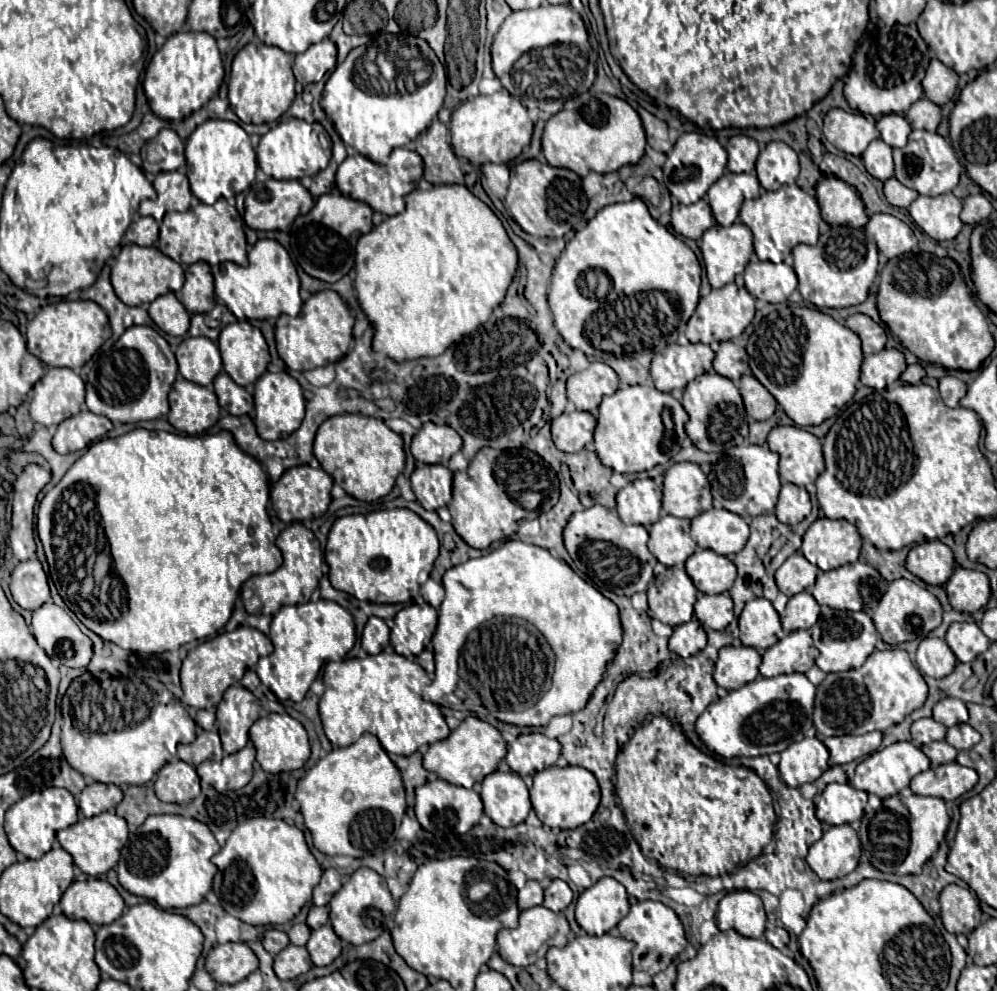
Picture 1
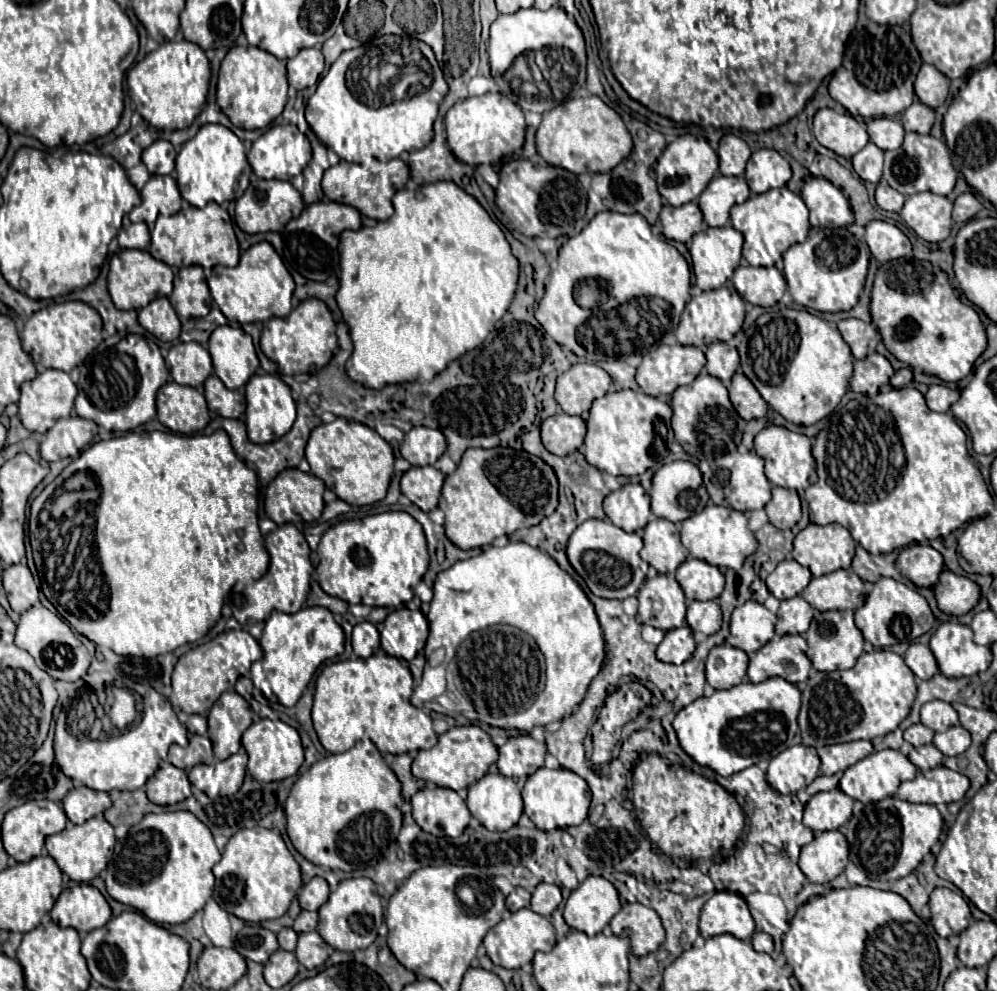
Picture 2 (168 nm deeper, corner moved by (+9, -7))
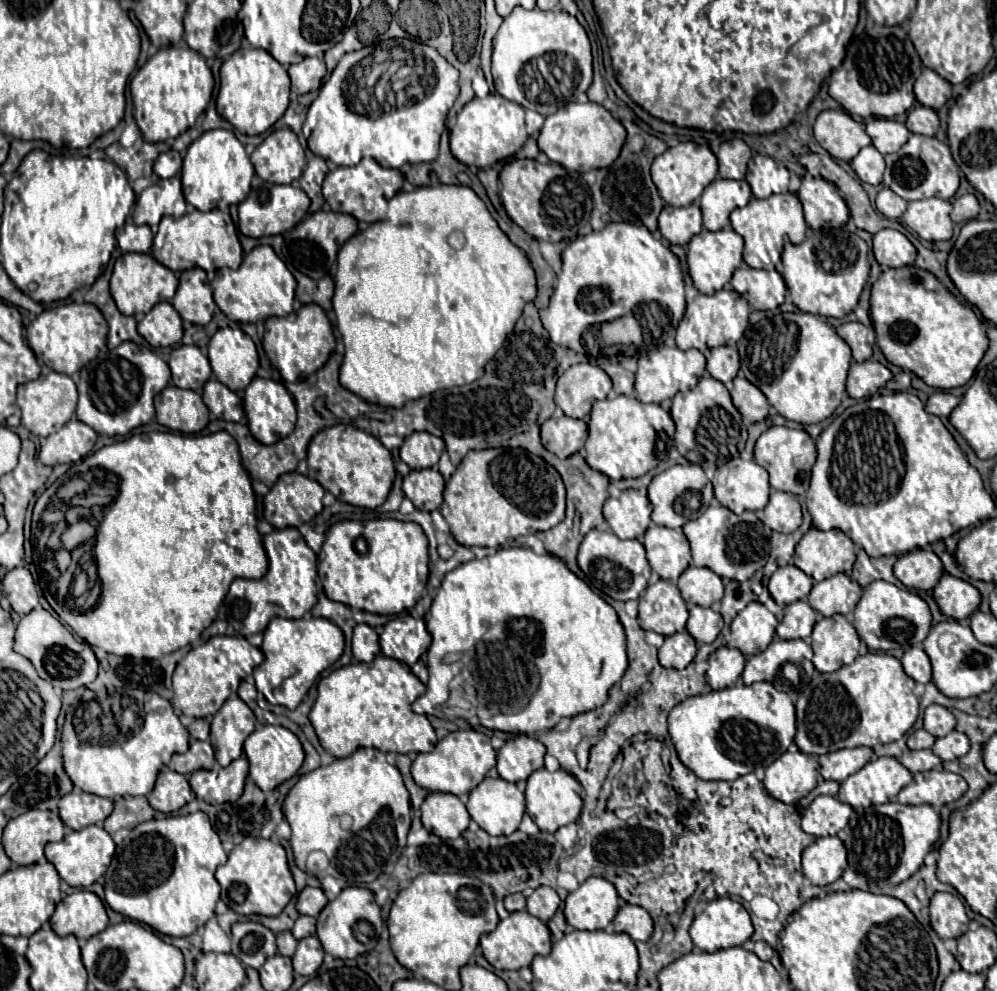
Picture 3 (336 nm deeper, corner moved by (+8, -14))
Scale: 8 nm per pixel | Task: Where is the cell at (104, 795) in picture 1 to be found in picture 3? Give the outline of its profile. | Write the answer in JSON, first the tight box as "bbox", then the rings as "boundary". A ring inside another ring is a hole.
{"bbox":[59,790,113,830],"boundary":[[[73,790],[59,800],[59,814],[65,826],[71,830],[81,830],[91,824],[103,822],[113,812],[113,802],[83,790]]]}

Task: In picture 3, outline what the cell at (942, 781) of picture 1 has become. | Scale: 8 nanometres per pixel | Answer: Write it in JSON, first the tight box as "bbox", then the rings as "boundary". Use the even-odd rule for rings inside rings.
{"bbox":[899,770,967,806],"boundary":[[[929,770],[913,776],[913,782],[899,792],[901,804],[943,806],[959,800],[967,790],[967,782],[947,770]]]}

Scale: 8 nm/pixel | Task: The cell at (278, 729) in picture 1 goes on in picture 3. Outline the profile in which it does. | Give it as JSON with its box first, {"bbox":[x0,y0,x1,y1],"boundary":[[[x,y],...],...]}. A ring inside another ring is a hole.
{"bbox":[243,724,305,792],"boundary":[[[269,724],[259,726],[259,728],[245,740],[243,750],[245,750],[247,758],[249,758],[249,776],[251,776],[253,782],[255,782],[261,790],[265,790],[265,792],[277,788],[277,786],[283,784],[285,780],[291,780],[291,778],[297,774],[297,770],[301,768],[303,758],[305,758],[303,746],[301,746],[299,738],[297,738],[291,730],[287,730],[287,728],[283,728],[283,726],[269,726]]]}

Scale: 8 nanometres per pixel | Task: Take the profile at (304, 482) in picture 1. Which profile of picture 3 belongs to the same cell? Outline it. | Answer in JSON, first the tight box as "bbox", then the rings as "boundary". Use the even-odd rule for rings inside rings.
{"bbox":[263,472,325,528],"boundary":[[[289,472],[289,474],[283,474],[275,486],[269,490],[269,494],[265,496],[265,502],[263,502],[263,516],[265,520],[275,526],[275,528],[287,528],[287,526],[301,526],[301,524],[307,524],[311,522],[321,510],[324,505],[321,504],[321,500],[325,495],[325,490],[319,482],[307,478],[307,476],[301,476],[299,472]]]}

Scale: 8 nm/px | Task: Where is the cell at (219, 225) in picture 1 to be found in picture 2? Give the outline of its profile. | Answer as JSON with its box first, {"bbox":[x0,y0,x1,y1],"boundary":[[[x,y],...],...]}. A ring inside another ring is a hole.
{"bbox":[148,203,240,269],"boundary":[[[210,203],[204,209],[188,205],[176,215],[170,217],[160,215],[156,219],[156,227],[152,231],[152,243],[148,251],[160,261],[164,261],[166,265],[178,269],[188,265],[200,265],[204,269],[210,269],[214,265],[234,267],[238,265],[240,259],[240,247],[234,235],[234,223],[228,211],[222,209],[218,203]]]}

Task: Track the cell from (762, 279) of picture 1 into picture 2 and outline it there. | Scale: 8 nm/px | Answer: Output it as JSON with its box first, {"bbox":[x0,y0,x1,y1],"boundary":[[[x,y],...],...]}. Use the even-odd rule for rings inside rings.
{"bbox":[732,265,786,307],"boundary":[[[740,265],[734,271],[732,283],[744,301],[760,307],[776,305],[786,291],[786,279],[775,265],[772,267]]]}

